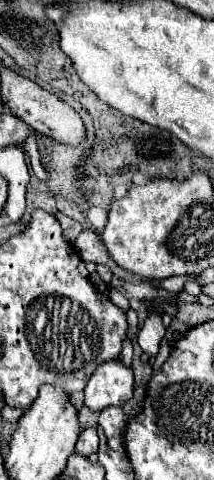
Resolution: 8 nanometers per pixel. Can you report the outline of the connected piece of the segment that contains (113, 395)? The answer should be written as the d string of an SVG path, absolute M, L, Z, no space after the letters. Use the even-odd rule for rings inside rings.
M112 360L100 364L86 384L84 404L92 412L100 412L108 406L122 406L132 398L134 374L122 362Z

